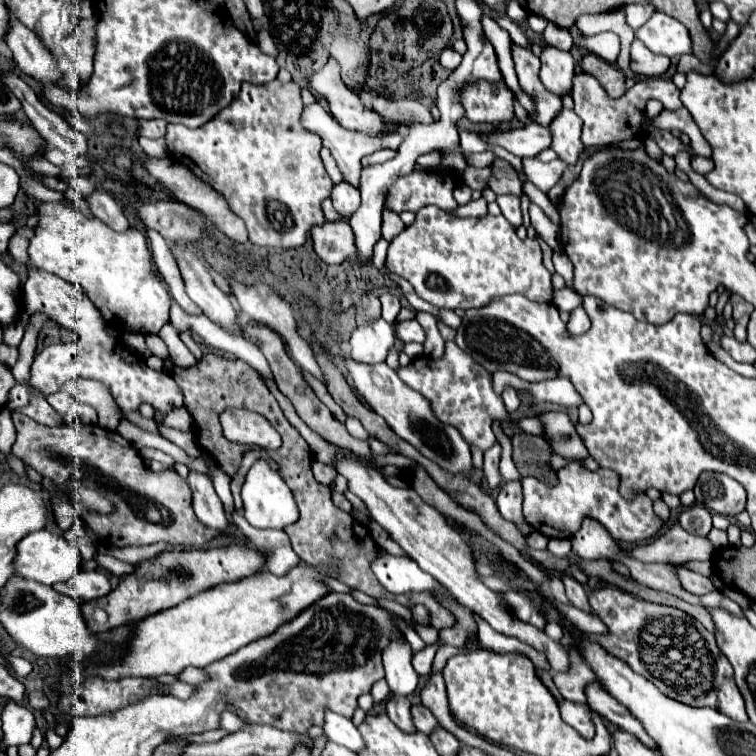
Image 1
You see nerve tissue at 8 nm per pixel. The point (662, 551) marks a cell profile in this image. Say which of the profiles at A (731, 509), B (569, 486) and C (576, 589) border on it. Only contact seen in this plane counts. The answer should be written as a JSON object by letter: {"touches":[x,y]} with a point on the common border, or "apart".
{"A":"apart","B":{"touches":[644,541]},"C":"apart"}

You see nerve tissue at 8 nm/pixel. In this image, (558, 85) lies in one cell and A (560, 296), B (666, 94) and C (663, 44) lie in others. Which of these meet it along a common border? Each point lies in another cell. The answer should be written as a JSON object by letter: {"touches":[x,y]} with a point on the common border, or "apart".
{"A":"apart","B":{"touches":[572,84]},"C":"apart"}

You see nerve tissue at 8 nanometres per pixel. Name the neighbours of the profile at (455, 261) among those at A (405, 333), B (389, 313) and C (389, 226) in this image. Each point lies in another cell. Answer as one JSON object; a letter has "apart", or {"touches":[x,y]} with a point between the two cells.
{"A":"apart","B":"apart","C":{"touches":[397,234]}}

